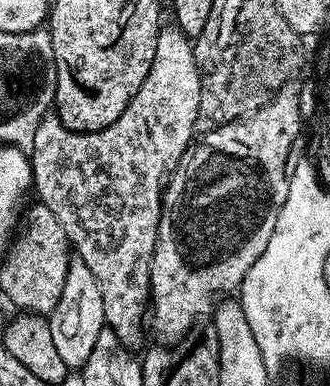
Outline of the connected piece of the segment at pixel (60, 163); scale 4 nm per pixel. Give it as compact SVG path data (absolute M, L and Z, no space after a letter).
M169 23L169 25L164 24L159 30L153 67L149 67L149 75L145 75L145 83L141 83L141 87L137 91L137 95L133 95L129 107L125 107L123 114L121 114L112 125L105 127L101 131L78 133L69 127L65 127L59 117L48 115L41 119L41 123L37 127L37 132L33 134L33 143L29 150L29 156L31 158L31 179L33 182L34 196L39 196L36 198L38 198L41 204L45 207L49 207L49 211L53 211L53 215L57 215L57 219L61 219L61 227L65 227L65 235L68 241L71 242L78 260L83 261L85 265L89 267L89 271L93 271L93 275L97 279L97 287L101 287L101 295L105 303L106 324L117 335L117 339L121 339L123 346L132 351L138 350L138 345L143 341L143 325L145 329L145 318L149 313L149 298L151 296L151 256L155 250L155 244L157 243L159 217L164 210L163 191L165 188L165 178L168 176L169 166L178 161L179 158L187 152L189 146L192 144L193 138L196 136L195 120L197 119L197 107L200 103L201 79L199 78L199 69L195 61L192 42L189 40L187 34L179 29L177 24Z

